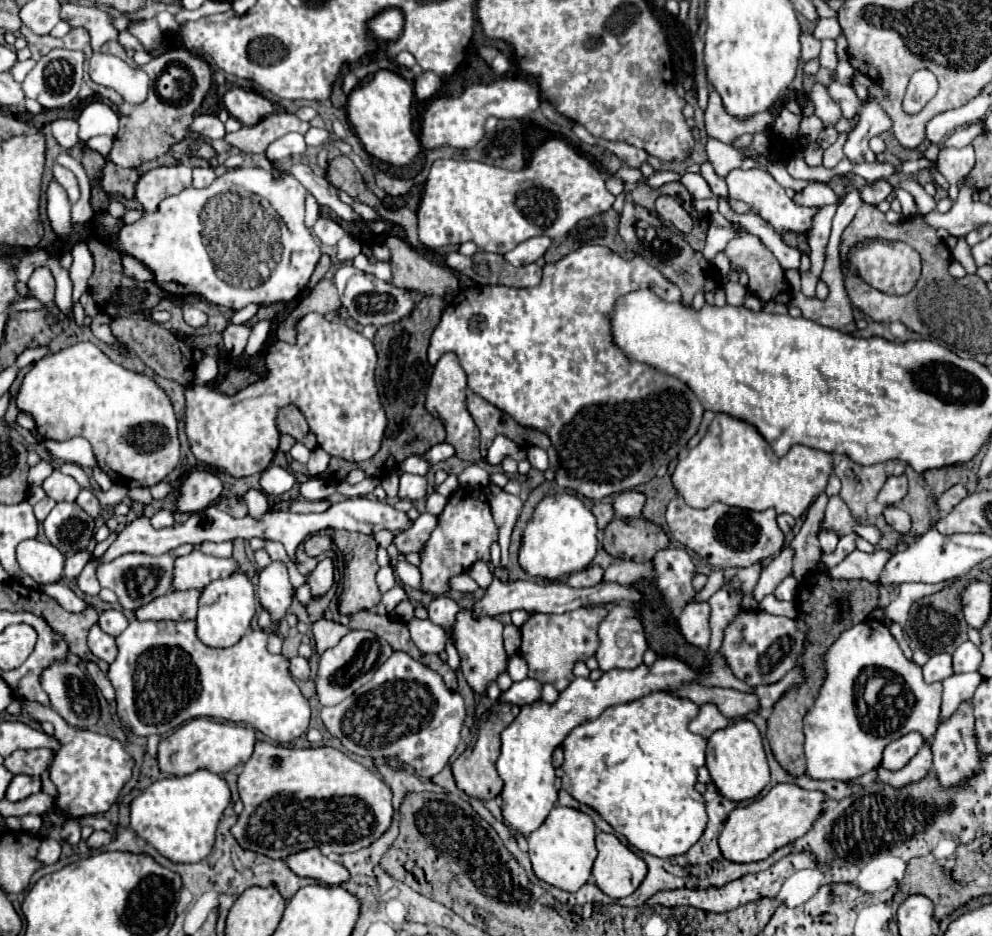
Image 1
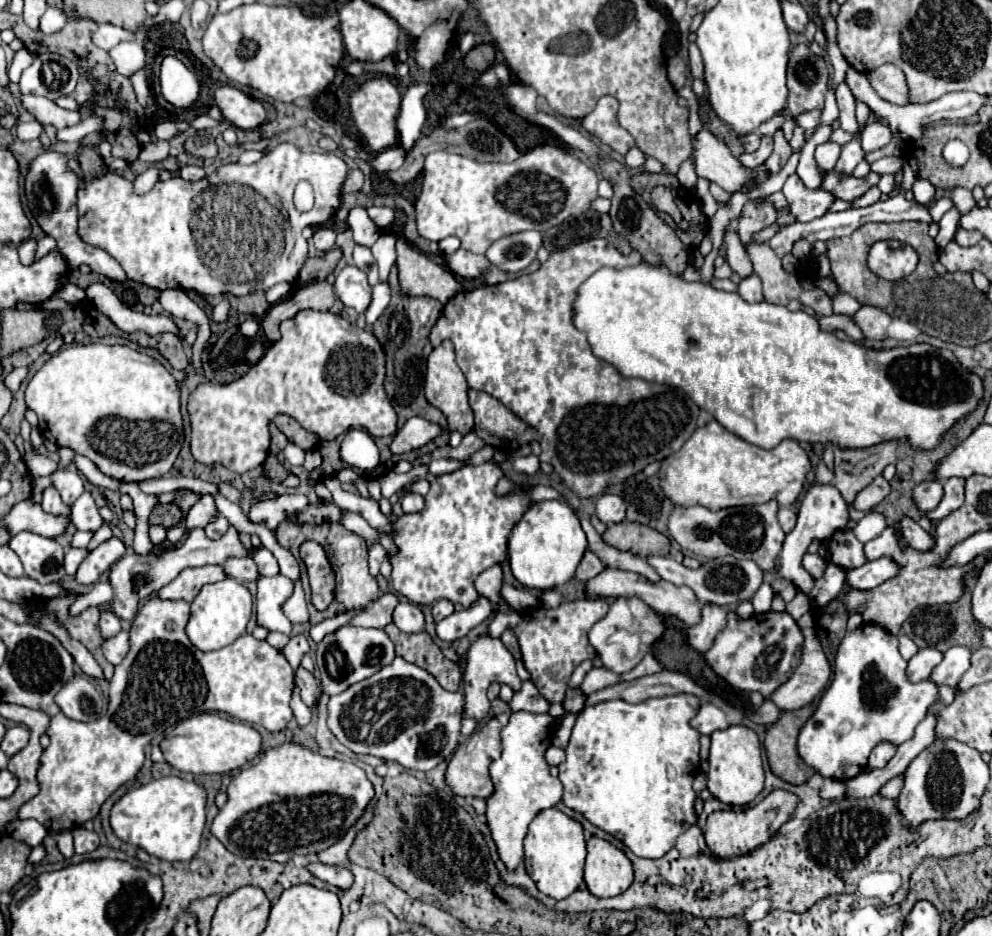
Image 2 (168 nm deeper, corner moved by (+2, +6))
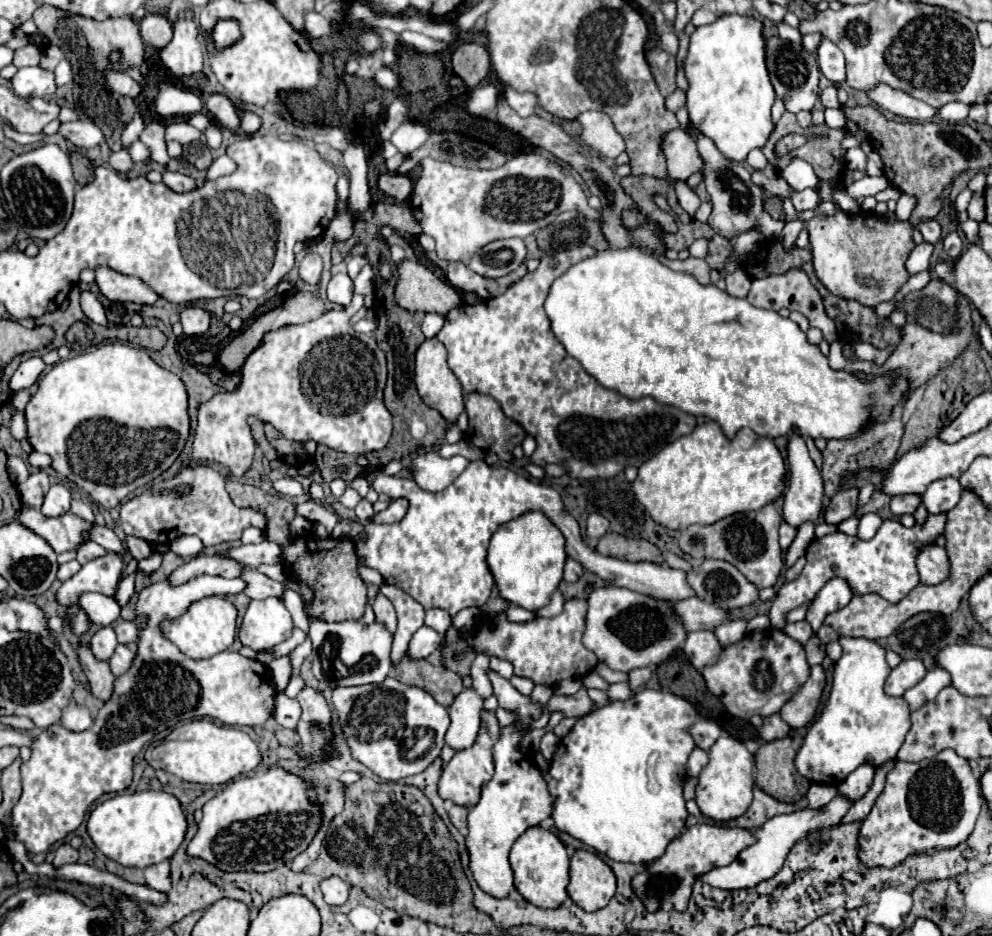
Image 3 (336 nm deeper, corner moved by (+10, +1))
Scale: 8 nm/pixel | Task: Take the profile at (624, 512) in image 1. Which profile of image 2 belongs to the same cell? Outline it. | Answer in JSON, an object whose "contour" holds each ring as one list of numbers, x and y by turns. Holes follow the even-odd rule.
{"contour":[[604,494,604,496,600,496,598,502,596,502,596,516,604,524,622,522,626,518,624,498,622,496,616,496,616,494]]}

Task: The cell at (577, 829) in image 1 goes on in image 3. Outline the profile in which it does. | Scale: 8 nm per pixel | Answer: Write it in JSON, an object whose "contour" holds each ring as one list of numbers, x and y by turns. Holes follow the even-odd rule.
{"contour":[[530,827,512,845,508,861,514,871,514,887,528,903,542,909,556,909,568,899,566,887,568,887,570,859,566,855,564,843,552,831,546,831,542,827]]}

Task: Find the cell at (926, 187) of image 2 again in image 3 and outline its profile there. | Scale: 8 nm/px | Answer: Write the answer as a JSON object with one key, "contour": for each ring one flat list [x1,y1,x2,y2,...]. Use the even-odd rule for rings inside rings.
{"contour":[[902,195,902,197,898,199,898,203,896,203,896,209,894,209,896,219,898,219,898,221,906,221,906,219,910,217,914,205,916,205,916,199,914,199,914,197,910,197,910,195]]}

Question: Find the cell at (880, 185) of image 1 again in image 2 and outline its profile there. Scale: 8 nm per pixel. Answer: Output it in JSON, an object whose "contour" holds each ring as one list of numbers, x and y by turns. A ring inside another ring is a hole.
{"contour":[[832,170,826,178,824,178,824,184,822,188,824,190,830,190,836,198,842,198,842,200,856,200,860,196,866,194,866,190,870,190,872,186,876,186,880,180,880,176,876,172,870,172,866,178,842,178]]}

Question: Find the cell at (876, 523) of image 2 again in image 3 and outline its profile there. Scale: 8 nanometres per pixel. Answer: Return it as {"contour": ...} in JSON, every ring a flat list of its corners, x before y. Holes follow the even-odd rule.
{"contour":[[868,513,860,517,860,525,858,525,858,537,860,539,872,539,876,535,876,531,880,529,882,519,876,513]]}

